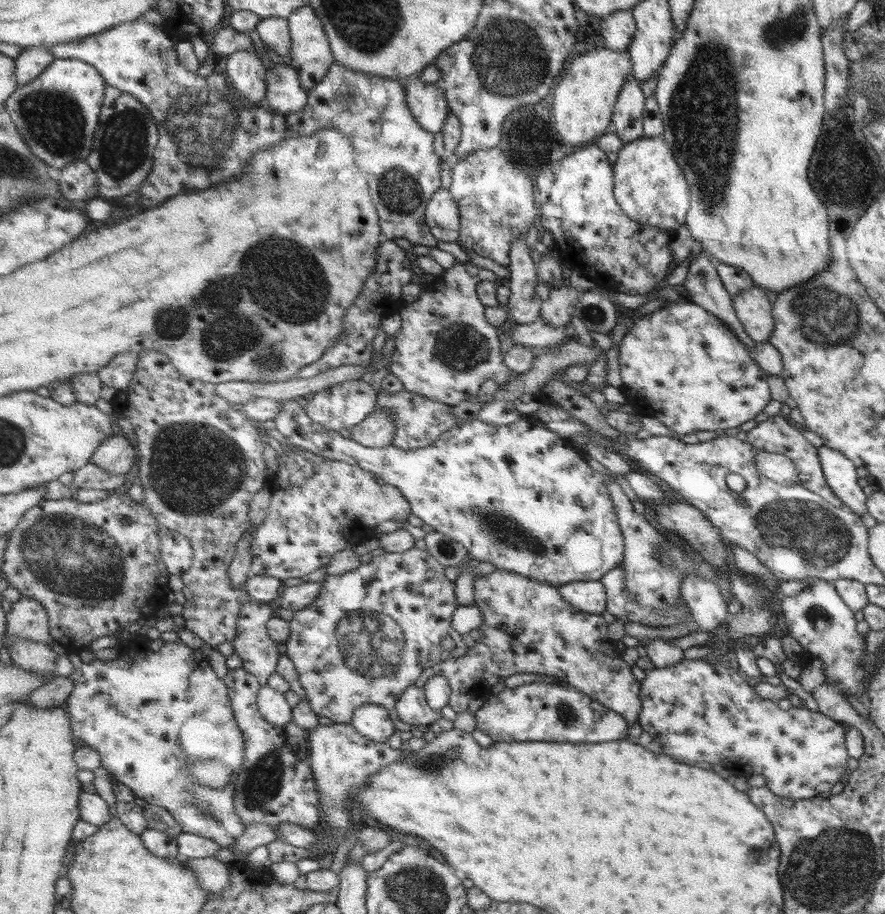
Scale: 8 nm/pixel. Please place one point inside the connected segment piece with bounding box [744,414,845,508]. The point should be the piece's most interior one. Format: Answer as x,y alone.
775,435

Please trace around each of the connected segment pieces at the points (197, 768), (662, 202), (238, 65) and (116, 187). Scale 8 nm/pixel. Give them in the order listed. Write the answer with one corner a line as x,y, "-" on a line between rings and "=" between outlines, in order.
162,639
153,641
153,650
143,650
143,656
139,656
139,662
135,660
111,660
111,662
93,659
91,662
83,662
76,653
70,654
70,661
74,666
74,672
69,675
75,681
75,690
71,693
66,704
67,711
73,717
73,733
77,739
87,744
101,755
102,767
111,773
116,784
131,798
141,798
147,804
163,806
181,823
184,832
198,834
205,838
215,840
222,848
229,848
245,834
247,824
243,817
237,813
235,806
235,778
236,774
243,770
245,764
245,737
232,707
232,699
229,696
228,683
219,678
209,664
209,658
199,649
193,650
180,641
166,642
=
661,136
641,137
624,143
614,162
616,179
614,192
621,208
633,219
667,229
675,233
686,225
688,212
692,205
692,190
689,189
688,179
684,168
677,162
673,149
=
238,51
231,54
225,62
230,82
247,105
259,105
266,101
266,70
258,54
=
107,85
93,151
86,160
99,178
99,192
96,196
117,199
141,190
154,168
159,134
155,117
133,94

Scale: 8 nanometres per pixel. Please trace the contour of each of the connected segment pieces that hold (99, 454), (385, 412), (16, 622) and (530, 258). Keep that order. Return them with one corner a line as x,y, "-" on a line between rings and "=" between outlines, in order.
117,434
108,438
105,443
97,448
91,462
95,462
99,468
103,468
115,476
117,474
131,474
137,455
140,453
133,448
129,438
123,434
=
375,409
360,425
353,427
351,438
373,448
389,446
395,440
397,417
391,409
=
22,596
17,603
11,606
6,614
8,626
5,638
5,649
15,639
33,639
49,646
55,638
50,632
47,609
35,597
=
517,238
512,246
512,264
508,266
511,287
511,300
509,303
509,314
514,324
531,324
541,318
542,300
537,292
537,285
540,277
538,276
538,266
533,263
537,255
535,251
529,249
529,244
525,238

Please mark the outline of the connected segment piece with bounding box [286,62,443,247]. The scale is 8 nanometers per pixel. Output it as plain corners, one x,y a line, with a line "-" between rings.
335,62
323,81
308,89
305,108
286,118
293,133
311,135
321,127
337,127
349,135
357,151
357,165
368,176
385,239
401,238
415,245
436,247
437,238
426,222
426,208
435,192
441,189
443,158
435,150
435,134
425,130
409,109
403,83
356,72

